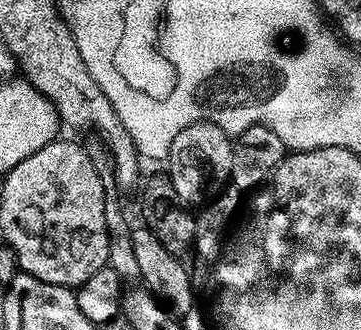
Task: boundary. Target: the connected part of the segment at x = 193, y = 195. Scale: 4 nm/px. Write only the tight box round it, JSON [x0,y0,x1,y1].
[165,122,234,208]

